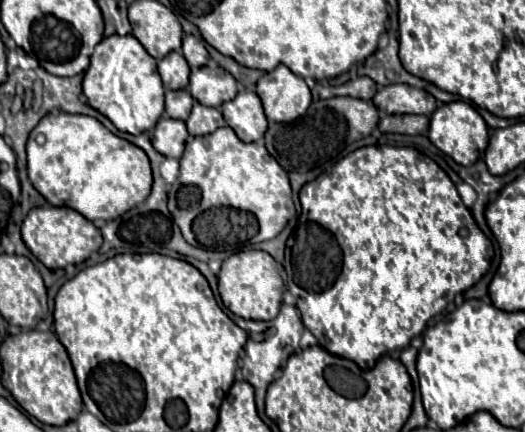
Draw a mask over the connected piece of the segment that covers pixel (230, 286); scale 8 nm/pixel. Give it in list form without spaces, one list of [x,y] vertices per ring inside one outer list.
[[[253,248],[231,255],[223,261],[219,271],[219,295],[231,313],[243,319],[271,321],[279,313],[283,295],[283,279],[277,271],[275,259],[269,253]]]

